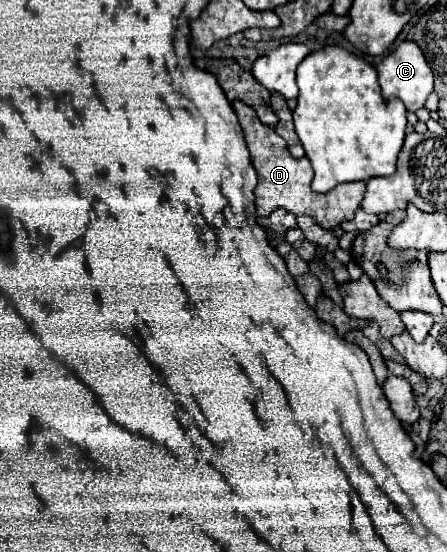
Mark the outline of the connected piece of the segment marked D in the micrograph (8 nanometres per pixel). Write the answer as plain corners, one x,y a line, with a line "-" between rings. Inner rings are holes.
241,99
233,101
235,113
239,117
239,123
245,131
245,139
247,139
247,147
251,153
251,161
253,167
257,169
259,175
259,183
257,183
257,215
265,217
269,215
273,209
287,209
293,215
309,215
317,221
319,227
323,229
333,229
337,225
341,225
343,221
349,221
355,211
361,207
361,201
365,197
365,183
357,181
357,183
345,183
341,187
337,187
337,193
313,193
311,191
311,179
313,179
313,169
309,159
295,159
293,155
289,155
287,143
285,139
281,139
281,135
277,135
277,131
271,125
265,125
257,119
257,113
253,111
253,107
245,105

